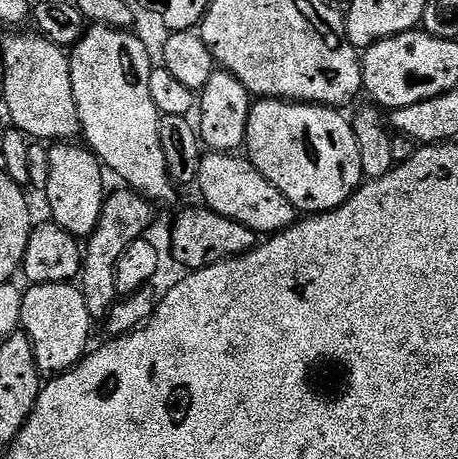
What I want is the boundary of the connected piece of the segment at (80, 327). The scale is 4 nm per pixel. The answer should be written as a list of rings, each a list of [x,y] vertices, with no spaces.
[[[70,282],[31,284],[26,288],[28,290],[22,291],[23,303],[19,324],[22,333],[27,334],[33,344],[33,356],[37,360],[40,375],[64,374],[82,360],[92,345],[93,319],[89,308],[85,308],[83,291],[78,285]]]

